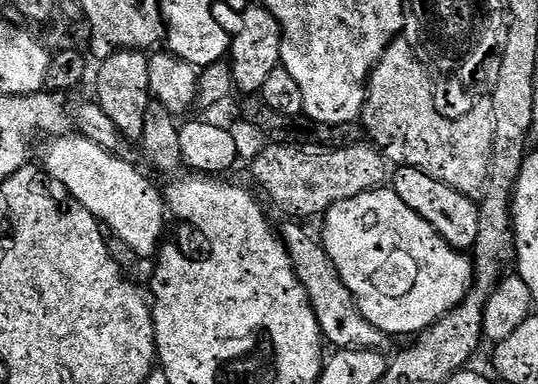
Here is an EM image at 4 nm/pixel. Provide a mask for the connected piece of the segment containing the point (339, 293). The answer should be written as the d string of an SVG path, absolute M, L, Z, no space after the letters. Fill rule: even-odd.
M285 221L279 227L279 234L291 259L291 265L303 285L307 289L307 297L311 301L311 309L315 309L315 317L319 321L319 329L324 342L330 348L346 351L347 349L369 349L379 351L388 348L390 336L385 335L359 309L355 297L343 285L331 257L325 252L325 245L316 234L308 231L308 226L297 221Z

